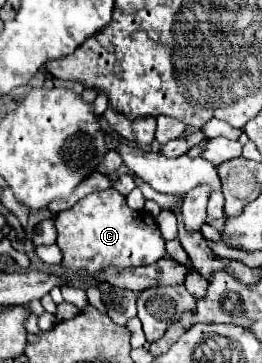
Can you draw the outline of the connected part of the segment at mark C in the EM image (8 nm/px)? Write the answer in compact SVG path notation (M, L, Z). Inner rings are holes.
M115 188L87 194L69 210L59 212L55 222L59 230L57 246L63 250L63 274L81 286L87 286L95 272L107 266L147 266L167 254L155 218L145 210L131 210ZM83 278L87 280L81 282Z

